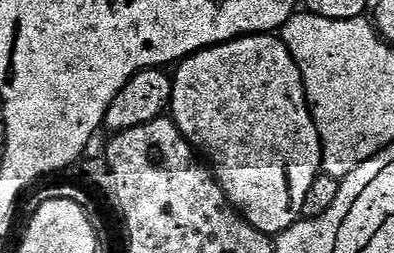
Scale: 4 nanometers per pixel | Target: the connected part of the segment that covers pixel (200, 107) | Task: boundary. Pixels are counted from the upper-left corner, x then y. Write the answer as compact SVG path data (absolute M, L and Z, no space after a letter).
M265 33L236 38L232 42L224 42L220 46L212 46L208 50L200 50L197 54L190 55L189 58L183 58L175 70L178 71L173 71L172 74L174 95L170 98L169 109L172 111L174 123L178 125L182 135L189 140L190 145L199 155L205 158L206 154L207 159L205 158L205 161L214 177L218 179L218 184L226 194L230 205L246 221L252 223L260 232L271 236L284 233L293 222L302 218L304 196L308 196L308 188L312 188L312 180L316 180L322 170L322 141L318 135L316 124L310 115L310 105L306 99L306 89L304 88L304 80L300 76L300 68L296 64L296 60L292 60L292 56L283 44L281 37Z

